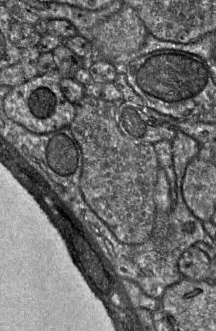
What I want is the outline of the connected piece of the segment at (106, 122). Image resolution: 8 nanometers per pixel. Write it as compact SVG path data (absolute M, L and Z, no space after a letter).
M85 95L75 103L75 117L69 128L83 154L80 189L90 208L108 225L116 238L125 244L138 245L152 235L157 213L155 186L159 161L154 145L136 142L125 136L116 121L117 102L105 101Z

